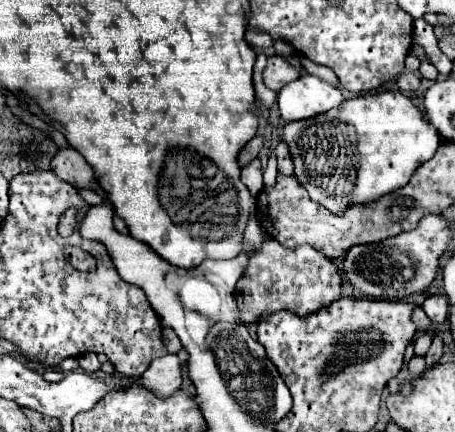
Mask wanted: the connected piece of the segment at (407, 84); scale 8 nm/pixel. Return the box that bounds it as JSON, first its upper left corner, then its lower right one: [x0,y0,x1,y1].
[398,71,420,91]

